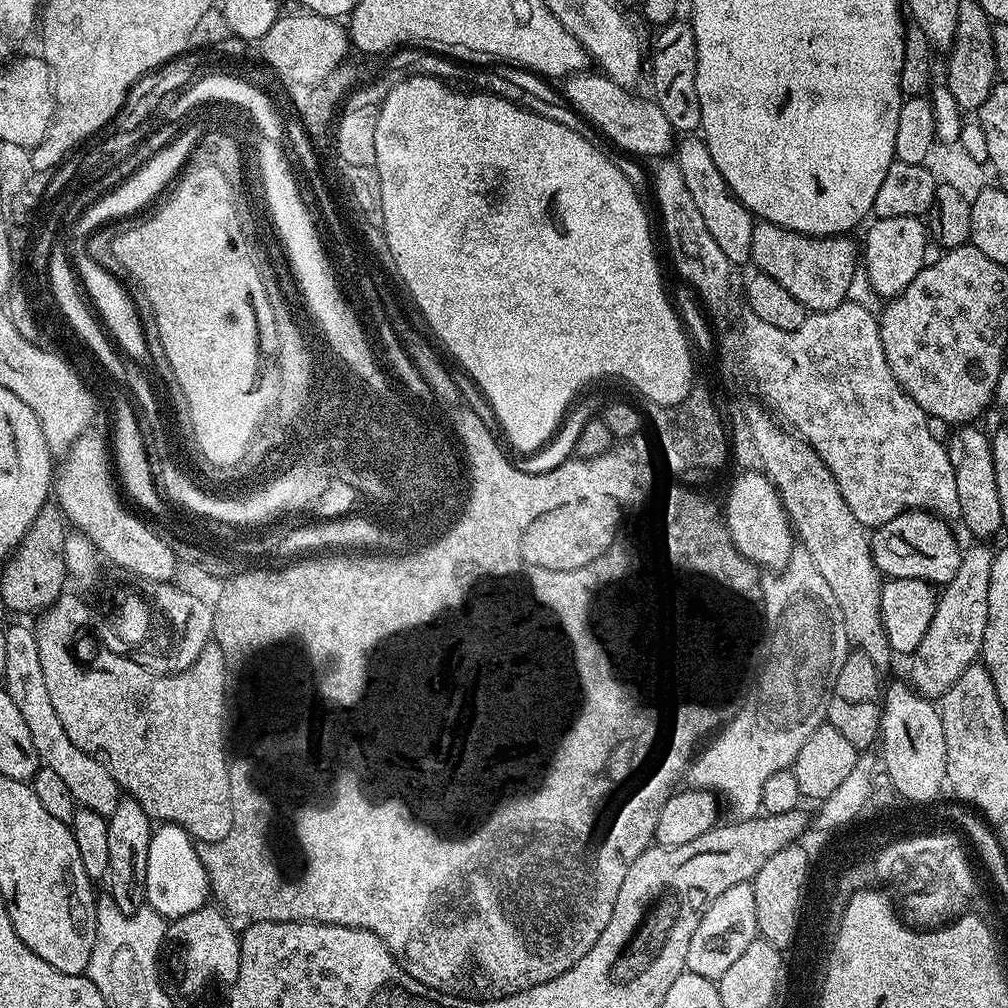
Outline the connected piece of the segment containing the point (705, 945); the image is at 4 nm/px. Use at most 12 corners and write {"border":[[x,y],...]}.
{"border":[[751,883],[730,886],[690,938],[687,971],[719,981],[758,939]]}

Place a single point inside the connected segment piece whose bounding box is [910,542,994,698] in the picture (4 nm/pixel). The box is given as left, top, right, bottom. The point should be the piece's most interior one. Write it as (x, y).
(952, 642)

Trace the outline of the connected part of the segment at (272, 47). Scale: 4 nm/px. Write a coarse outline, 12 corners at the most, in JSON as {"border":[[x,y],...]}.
{"border":[[307,10],[266,30],[286,82],[320,86],[350,52],[348,29]]}

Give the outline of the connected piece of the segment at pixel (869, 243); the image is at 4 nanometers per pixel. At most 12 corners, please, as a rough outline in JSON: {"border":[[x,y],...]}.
{"border":[[918,216],[876,218],[862,240],[877,297],[897,296],[924,269]]}

